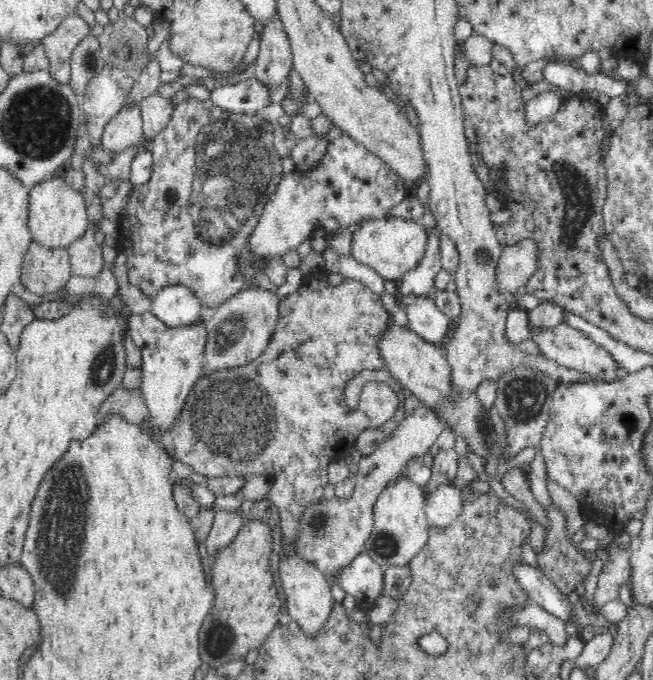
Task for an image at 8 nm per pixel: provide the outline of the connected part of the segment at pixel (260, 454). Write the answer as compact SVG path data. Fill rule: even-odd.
M320 272L282 299L279 315L276 332L273 332L270 342L278 342L276 346L288 346L298 352L302 364L298 364L296 370L276 370L274 358L280 352L268 346L268 350L248 364L202 371L171 428L166 431L151 424L151 430L173 458L188 464L202 476L222 477L240 473L271 476L275 482L266 500L271 502L280 517L284 538L292 543L298 538L304 510L323 498L323 487L329 482L327 468L332 458L336 458L334 436L344 432L352 432L354 436L356 432L362 433L367 428L384 424L395 415L399 400L387 384L372 380L362 386L355 409L346 404L344 388L358 372L385 369L381 350L378 350L378 338L384 334L389 314L379 296L364 284L346 280L340 286L330 286L328 274Z

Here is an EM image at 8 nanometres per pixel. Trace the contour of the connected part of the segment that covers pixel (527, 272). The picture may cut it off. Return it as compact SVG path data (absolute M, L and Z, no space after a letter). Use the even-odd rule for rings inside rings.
M530 240L504 246L495 272L498 292L507 297L522 292L528 280L538 270L538 255L538 245Z

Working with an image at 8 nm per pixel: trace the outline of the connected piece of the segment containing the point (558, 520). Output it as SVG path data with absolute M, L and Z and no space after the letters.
M552 504L546 508L546 512L550 526L546 530L546 544L538 554L538 566L562 594L570 594L588 578L592 562L566 536L564 514L558 510L558 506Z

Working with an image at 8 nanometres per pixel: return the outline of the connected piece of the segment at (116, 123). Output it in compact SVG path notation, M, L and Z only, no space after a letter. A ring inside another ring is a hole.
M140 106L122 107L103 128L100 144L116 154L131 146L140 147L143 138L143 122Z

